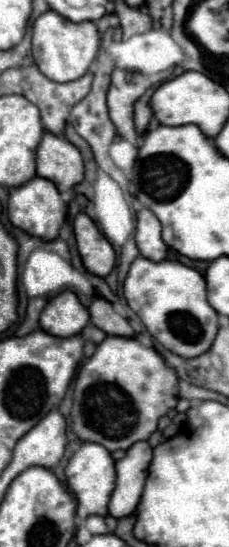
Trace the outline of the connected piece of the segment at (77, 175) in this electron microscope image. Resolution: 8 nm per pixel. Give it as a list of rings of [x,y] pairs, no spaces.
[[[44,133],[36,151],[36,175],[54,181],[58,191],[68,191],[84,179],[80,151],[64,135]]]

